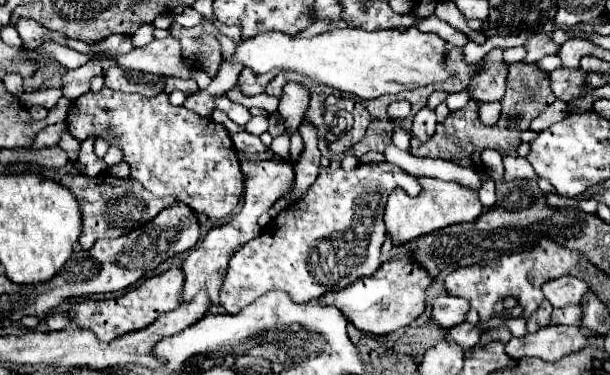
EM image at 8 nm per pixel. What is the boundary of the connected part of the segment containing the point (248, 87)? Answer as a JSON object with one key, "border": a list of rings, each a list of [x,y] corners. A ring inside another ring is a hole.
{"border":[[[243,68],[241,76],[239,76],[239,86],[245,92],[245,96],[255,96],[255,94],[263,94],[265,86],[269,84],[269,80],[277,74],[279,70],[271,70],[267,74],[253,74],[253,70]]]}

